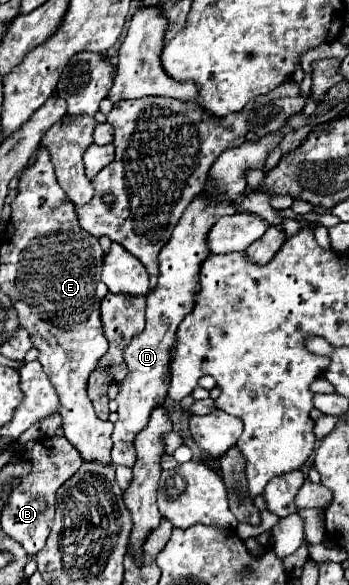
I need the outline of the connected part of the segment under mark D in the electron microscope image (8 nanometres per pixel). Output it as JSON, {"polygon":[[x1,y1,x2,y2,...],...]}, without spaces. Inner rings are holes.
{"polygon":[[203,195,193,199,193,203,185,209,181,221,173,229,169,243,161,249,159,281,155,289,147,295,147,325,143,333,135,335,127,349,123,349,123,359,129,373,119,383,119,393,115,399,119,405,119,421,113,429,113,465,135,465,133,439,143,427,147,427,147,419,155,409,155,403,163,403,167,397,167,383,171,379,169,361,171,349,175,345,175,333,179,323,185,319,185,315,191,313,195,305,195,295,199,289,199,267,205,259,211,257,211,251,207,247,207,231,217,223,219,217,235,213,235,205,229,201,207,201,209,199,203,199]]}

